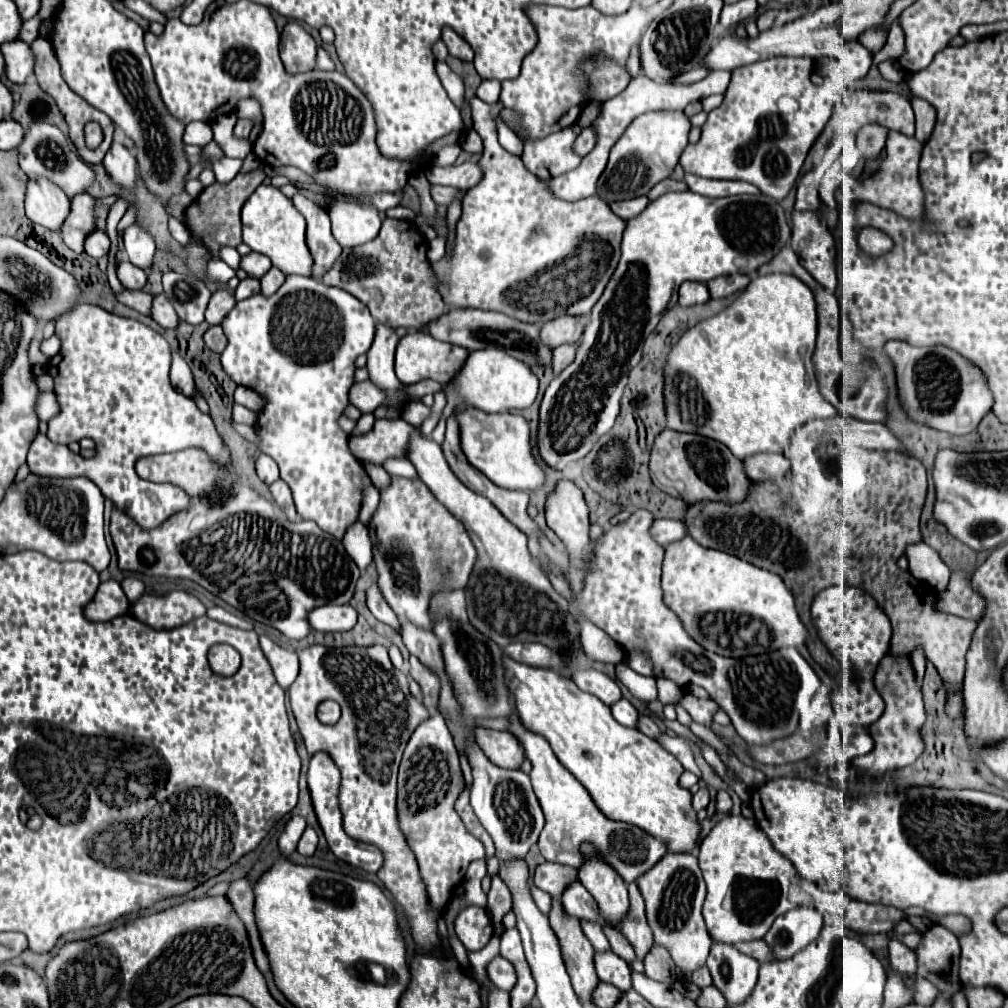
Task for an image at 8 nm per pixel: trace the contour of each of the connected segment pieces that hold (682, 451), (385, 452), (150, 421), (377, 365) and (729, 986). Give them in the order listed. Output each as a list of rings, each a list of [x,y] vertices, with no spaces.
[[[672,429],[662,431],[654,443],[650,477],[658,489],[672,497],[680,497],[688,505],[700,501],[722,501],[734,505],[744,501],[752,489],[752,481],[746,475],[742,461],[736,459],[726,445],[702,435],[678,433]]]
[[[396,419],[390,423],[376,421],[372,431],[350,437],[350,451],[366,463],[382,465],[390,457],[406,457],[410,437],[416,433],[414,425]]]
[[[76,303],[56,321],[56,335],[62,339],[64,353],[54,377],[60,413],[48,423],[48,439],[68,445],[90,437],[96,441],[98,453],[92,459],[72,463],[68,471],[34,475],[88,477],[118,511],[126,513],[142,529],[156,529],[174,513],[188,509],[190,495],[178,485],[140,479],[134,471],[136,459],[194,447],[205,450],[218,469],[230,469],[230,451],[210,415],[204,415],[190,397],[172,387],[168,379],[170,345],[160,333],[98,305]]]
[[[378,323],[374,343],[368,351],[366,367],[370,371],[370,381],[388,393],[388,399],[384,405],[386,407],[394,405],[394,407],[402,409],[406,403],[406,397],[400,393],[402,383],[394,375],[394,351],[396,351],[398,341],[400,341],[400,337],[396,335],[394,327],[390,327],[386,323]]]
[[[714,941],[708,957],[708,969],[718,987],[730,1005],[742,1003],[754,989],[758,979],[760,963],[738,951],[732,943]]]

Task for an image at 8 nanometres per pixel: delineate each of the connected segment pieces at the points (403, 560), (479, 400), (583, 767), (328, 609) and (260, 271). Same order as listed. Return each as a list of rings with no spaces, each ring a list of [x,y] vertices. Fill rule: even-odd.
[[[392,477],[392,485],[380,493],[380,507],[370,525],[376,531],[374,563],[378,569],[378,587],[384,599],[396,615],[430,629],[432,623],[426,611],[430,593],[438,591],[440,585],[442,589],[466,587],[478,559],[466,527],[450,515],[442,503],[438,503],[422,481],[402,477]],[[444,567],[450,571],[448,577],[440,573]]]
[[[502,349],[472,351],[466,359],[466,365],[460,369],[458,377],[454,377],[454,381],[448,383],[446,387],[448,403],[444,407],[444,415],[450,417],[452,409],[458,403],[470,403],[472,407],[482,409],[486,413],[526,409],[536,401],[536,395],[538,395],[538,379],[528,365],[510,357],[508,353],[502,353]]]
[[[504,657],[504,663],[508,687],[516,699],[516,711],[522,725],[532,733],[542,735],[550,743],[558,761],[586,787],[592,801],[606,817],[610,817],[612,821],[630,823],[638,829],[644,829],[646,833],[652,833],[652,837],[660,839],[668,851],[698,853],[698,845],[702,843],[702,825],[692,807],[690,789],[680,787],[679,779],[684,767],[672,753],[668,753],[656,739],[646,737],[638,729],[622,727],[612,717],[608,705],[604,705],[598,697],[580,691],[574,681],[558,675],[558,671],[530,667],[508,657]]]
[[[322,605],[308,613],[314,631],[350,631],[356,625],[356,609],[352,605]]]
[[[250,253],[246,257],[242,257],[242,263],[240,267],[250,275],[250,277],[256,277],[260,279],[264,273],[268,273],[268,269],[272,267],[270,259],[266,255],[260,255],[260,253]]]

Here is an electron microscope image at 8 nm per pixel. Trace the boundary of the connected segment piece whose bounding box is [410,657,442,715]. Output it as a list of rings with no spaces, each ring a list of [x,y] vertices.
[[[410,657],[410,665],[412,665],[412,677],[422,687],[424,705],[434,715],[438,711],[436,705],[438,705],[438,697],[440,697],[440,689],[442,689],[440,677],[432,669],[426,669],[426,665],[422,665],[422,661],[418,661],[418,657]]]

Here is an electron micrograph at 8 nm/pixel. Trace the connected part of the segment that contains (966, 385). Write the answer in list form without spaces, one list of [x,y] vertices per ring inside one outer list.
[[[888,341],[884,353],[896,367],[900,399],[914,421],[952,435],[966,435],[978,427],[986,413],[992,411],[994,397],[986,375],[972,361],[954,353],[954,349],[946,349],[944,345],[912,347],[906,345],[906,341]]]

